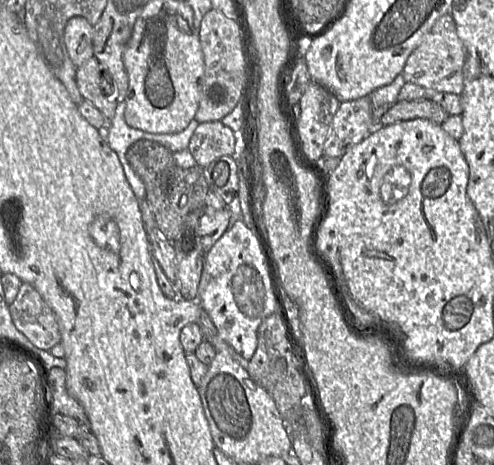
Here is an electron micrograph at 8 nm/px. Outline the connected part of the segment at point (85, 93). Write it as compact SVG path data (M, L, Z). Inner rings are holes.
M93 56L77 68L76 80L83 99L95 106L109 122L115 115L117 102L116 98L108 99L102 92L102 71L99 61Z

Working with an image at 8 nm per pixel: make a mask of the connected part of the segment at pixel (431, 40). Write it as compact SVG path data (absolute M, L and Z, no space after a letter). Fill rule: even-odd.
M446 14L435 22L419 46L410 54L401 75L406 83L460 96L464 88L463 67L465 61L466 50L457 35L454 19L450 14Z

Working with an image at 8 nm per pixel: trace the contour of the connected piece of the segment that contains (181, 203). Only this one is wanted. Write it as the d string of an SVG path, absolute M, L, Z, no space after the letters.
M139 140L127 152L127 159L142 179L146 188L146 200L150 205L159 230L169 241L174 241L185 221L186 216L195 209L203 209L209 192L203 168L196 165L182 168L175 165L173 153L163 145Z

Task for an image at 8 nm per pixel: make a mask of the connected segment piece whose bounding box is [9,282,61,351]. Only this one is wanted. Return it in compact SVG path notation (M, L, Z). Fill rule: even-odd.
M22 282L9 312L17 330L35 347L49 351L61 342L53 311L29 283Z

